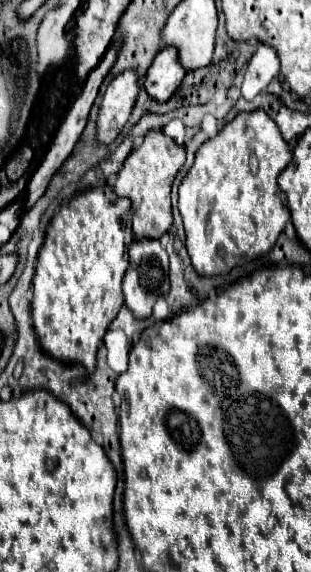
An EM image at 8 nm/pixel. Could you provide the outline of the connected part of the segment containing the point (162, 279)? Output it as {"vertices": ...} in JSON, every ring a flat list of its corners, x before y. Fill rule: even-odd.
{"vertices":[[141,238,133,240,129,246,129,268,123,278,123,296,125,304,131,308,131,312,137,318,147,318,153,312,153,304,159,296,165,296,169,292,169,258,159,240,153,238]]}

